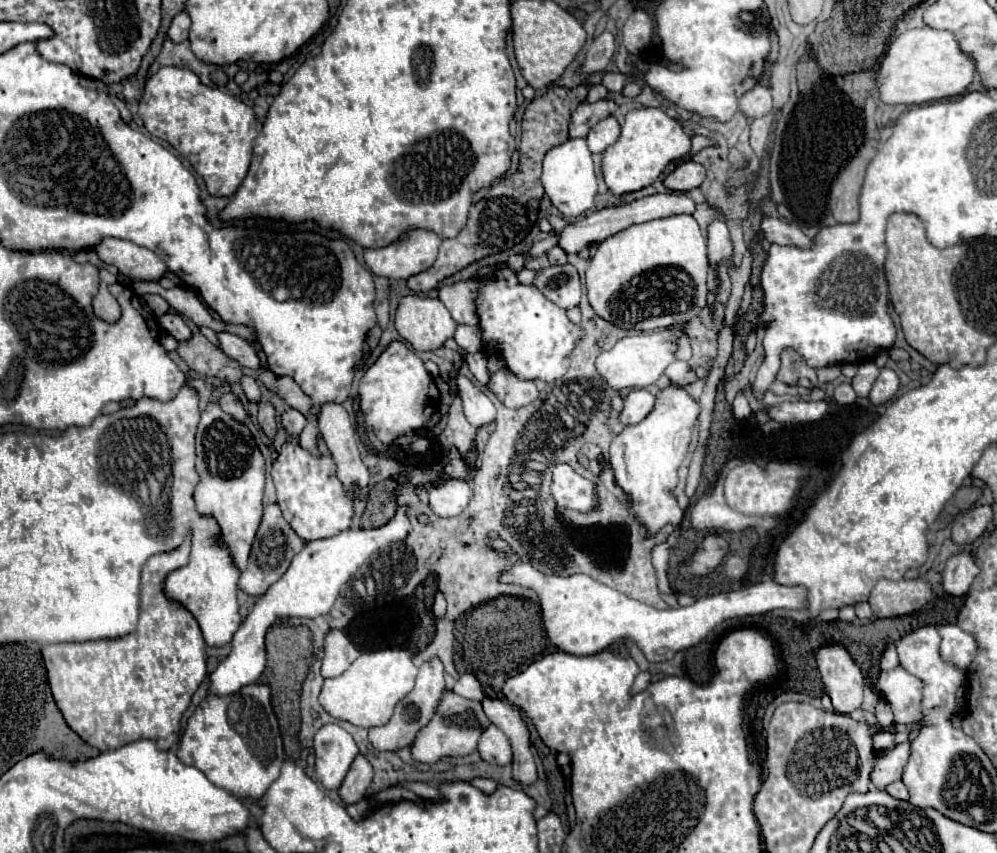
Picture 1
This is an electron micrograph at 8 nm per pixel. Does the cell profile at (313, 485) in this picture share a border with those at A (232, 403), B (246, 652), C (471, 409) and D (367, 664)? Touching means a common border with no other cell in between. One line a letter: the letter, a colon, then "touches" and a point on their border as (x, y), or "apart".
A: apart
B: touches (331, 536)
C: apart
D: apart

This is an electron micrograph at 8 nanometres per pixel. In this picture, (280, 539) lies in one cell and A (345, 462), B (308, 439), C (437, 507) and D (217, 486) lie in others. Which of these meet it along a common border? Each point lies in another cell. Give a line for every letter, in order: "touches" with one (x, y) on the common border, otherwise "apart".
A: apart
B: apart
C: apart
D: touches (254, 537)

